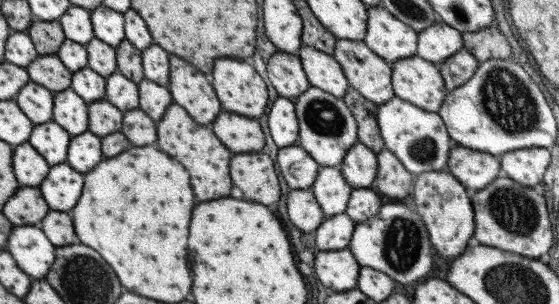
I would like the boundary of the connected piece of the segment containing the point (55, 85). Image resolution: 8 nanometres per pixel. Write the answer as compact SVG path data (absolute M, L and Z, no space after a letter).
M54 54L37 56L25 68L28 79L52 93L70 87L70 72Z

